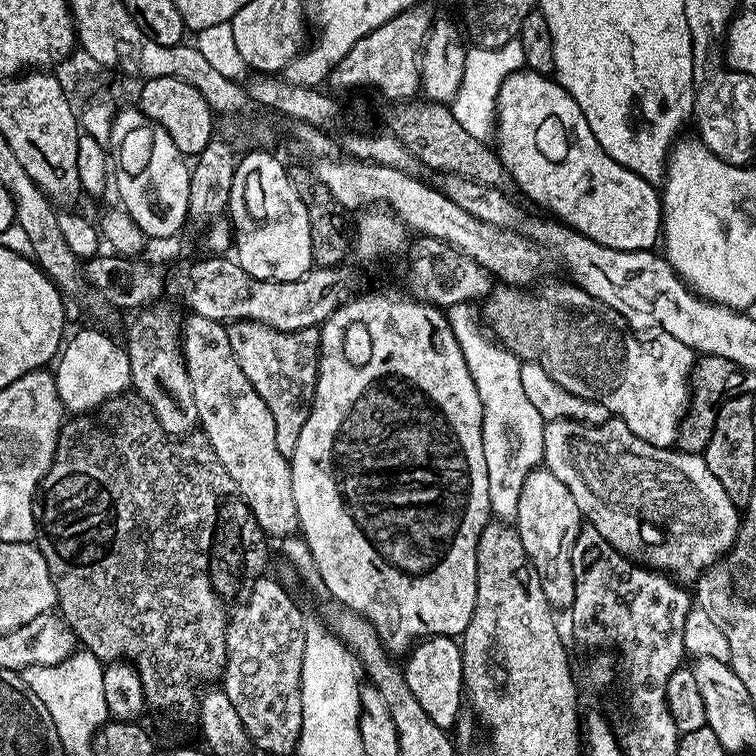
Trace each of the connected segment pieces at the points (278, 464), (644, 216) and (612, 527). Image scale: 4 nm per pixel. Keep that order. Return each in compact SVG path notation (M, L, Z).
M191 314L182 320L180 350L194 388L196 419L202 435L218 454L218 462L230 474L236 491L248 503L265 537L288 538L299 529L298 506L294 506L292 466L289 457L278 451L274 439L274 418L266 410L266 402L258 398L258 390L242 374L234 350L230 350L227 327L221 321Z
M521 70L502 82L496 103L494 149L511 176L511 183L520 187L534 203L549 208L557 221L575 232L602 246L610 246L610 250L643 252L657 247L662 236L661 193L638 174L626 170L626 166L614 162L614 158L598 146L590 122L586 122L582 110L578 110L578 102L574 102L555 79Z
M609 418L601 424L590 425L580 424L576 420L547 421L544 425L544 459L542 464L550 474L554 474L554 478L558 478L558 482L562 482L562 486L566 486L566 490L570 490L574 502L578 502L581 517L587 521L591 528L598 530L598 534L602 534L602 538L606 538L606 542L610 542L610 546L614 546L623 556L630 556L633 560L647 567L655 568L656 571L671 576L673 580L685 586L691 585L705 570L711 568L721 557L729 553L733 548L736 535L739 534L741 509L726 494L726 490L722 490L722 482L718 482L718 478L714 478L714 474L710 474L710 466L706 466L703 455L679 450L664 450L658 455L658 449L650 446L650 442L642 442L642 438L635 436L630 430L630 426L626 426L626 422L621 420Z

